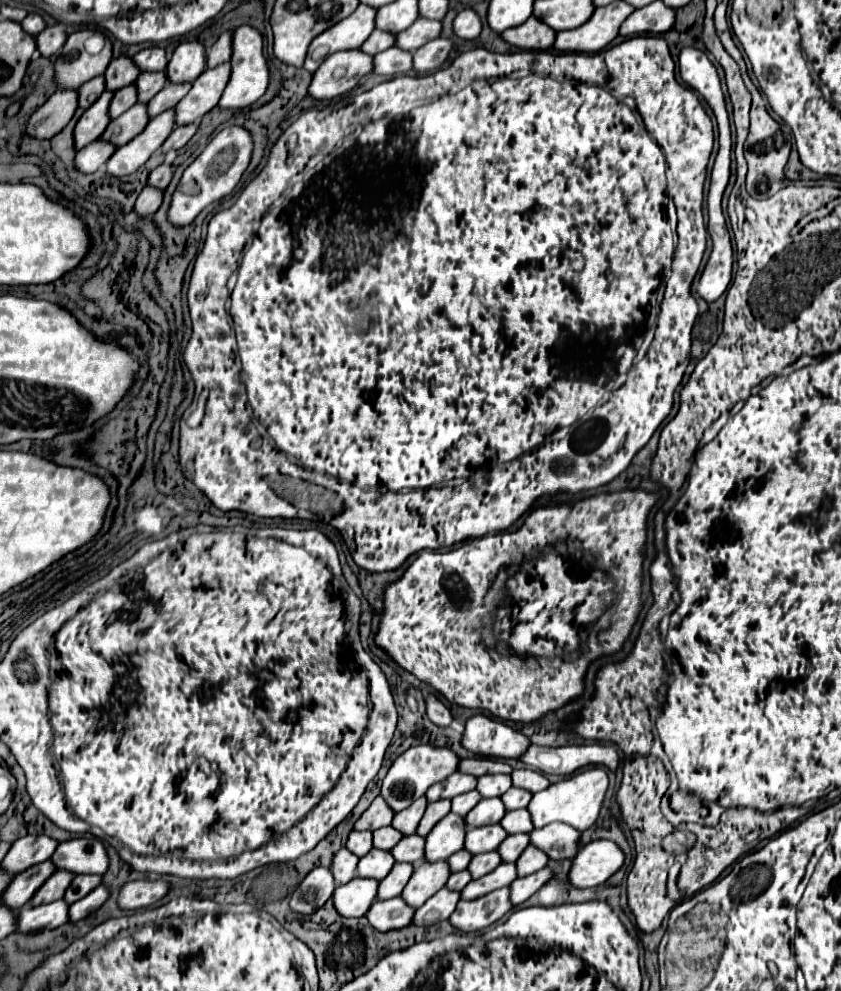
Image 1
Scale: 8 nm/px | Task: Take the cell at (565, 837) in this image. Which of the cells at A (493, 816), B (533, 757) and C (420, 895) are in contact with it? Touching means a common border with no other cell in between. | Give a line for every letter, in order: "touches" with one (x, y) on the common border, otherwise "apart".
A: apart
B: apart
C: apart

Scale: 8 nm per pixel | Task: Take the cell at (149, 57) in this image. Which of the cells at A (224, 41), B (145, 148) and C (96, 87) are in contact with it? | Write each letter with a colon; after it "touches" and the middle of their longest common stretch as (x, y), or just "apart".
A: apart
B: apart
C: apart

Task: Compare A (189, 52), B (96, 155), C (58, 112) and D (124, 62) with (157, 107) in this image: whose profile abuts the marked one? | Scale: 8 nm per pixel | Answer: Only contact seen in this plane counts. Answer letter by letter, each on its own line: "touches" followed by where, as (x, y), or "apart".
A: touches (180, 82)
B: apart
C: apart
D: apart

